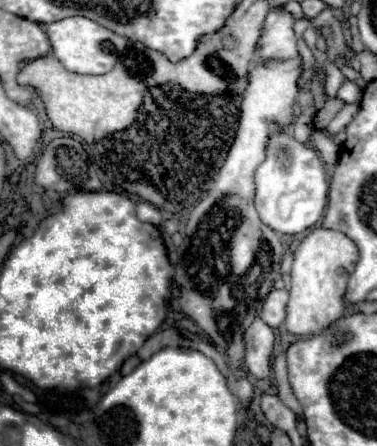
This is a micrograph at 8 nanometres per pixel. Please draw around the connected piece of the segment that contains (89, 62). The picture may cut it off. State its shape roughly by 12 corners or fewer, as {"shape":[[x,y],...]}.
{"shape":[[86,17],[48,23],[72,73],[108,73],[126,37]]}

